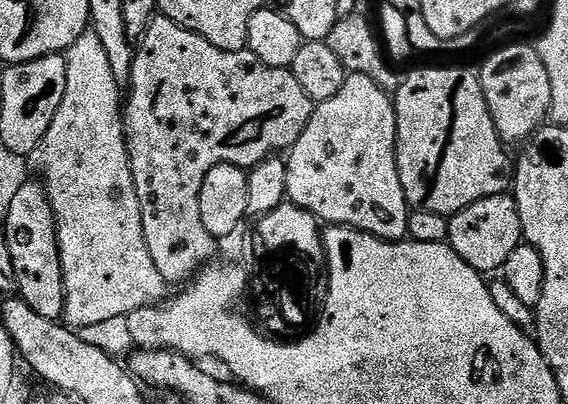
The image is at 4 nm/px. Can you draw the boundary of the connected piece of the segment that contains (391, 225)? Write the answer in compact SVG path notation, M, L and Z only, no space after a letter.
M352 73L346 74L345 80L343 81L343 89L339 89L339 93L335 93L335 97L331 97L327 101L323 101L314 106L311 121L307 121L307 129L303 129L299 141L295 141L295 145L290 147L287 152L288 202L307 209L317 220L325 225L353 227L357 231L366 231L368 235L374 235L380 239L388 239L390 241L404 240L409 234L411 208L407 197L403 193L403 185L399 181L399 169L397 168L397 114L395 113L393 105L394 100L391 98L390 92L384 91L378 83L371 81L371 77Z

